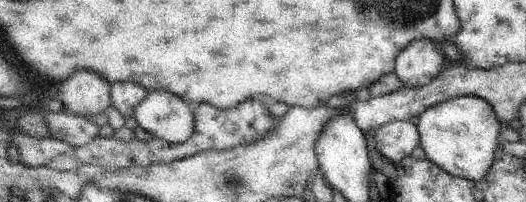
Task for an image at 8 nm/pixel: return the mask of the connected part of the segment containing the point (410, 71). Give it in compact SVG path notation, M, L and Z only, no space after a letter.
M414 40L397 54L393 71L405 87L414 88L430 84L442 72L443 64L438 44Z

